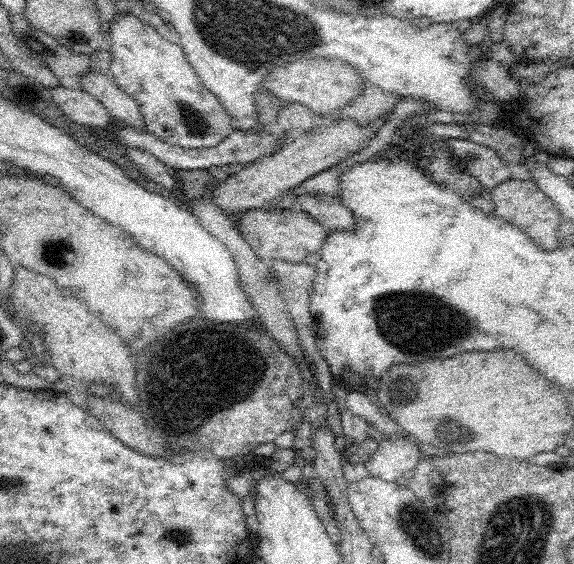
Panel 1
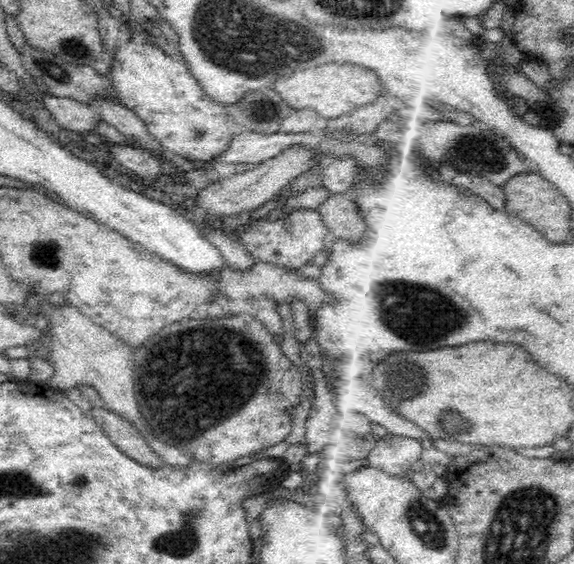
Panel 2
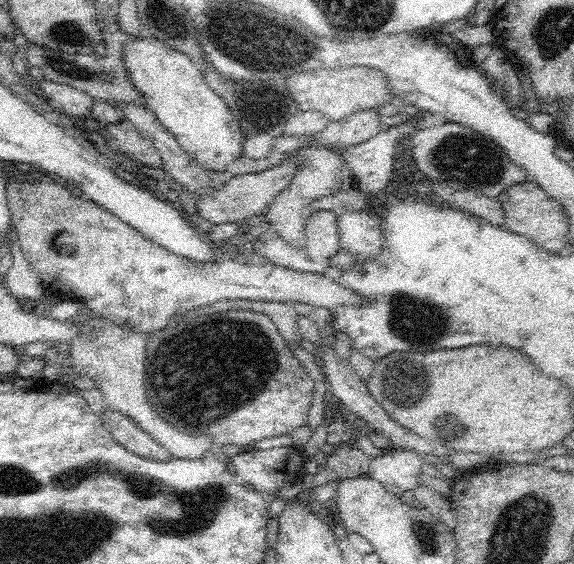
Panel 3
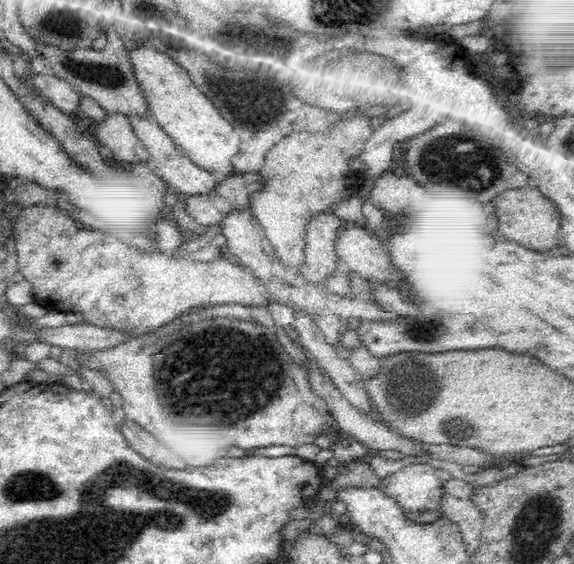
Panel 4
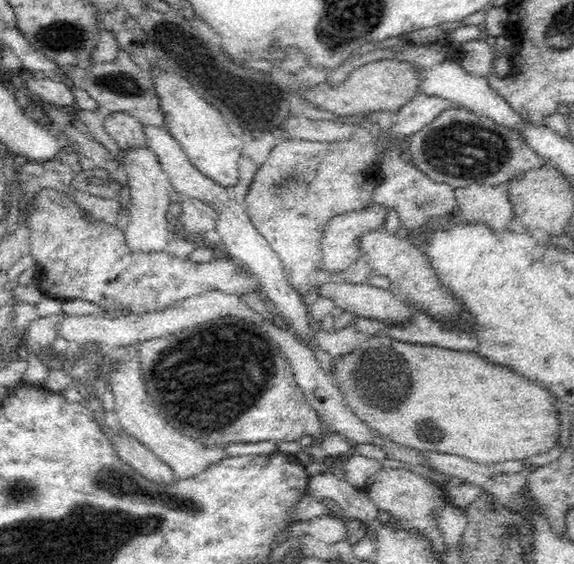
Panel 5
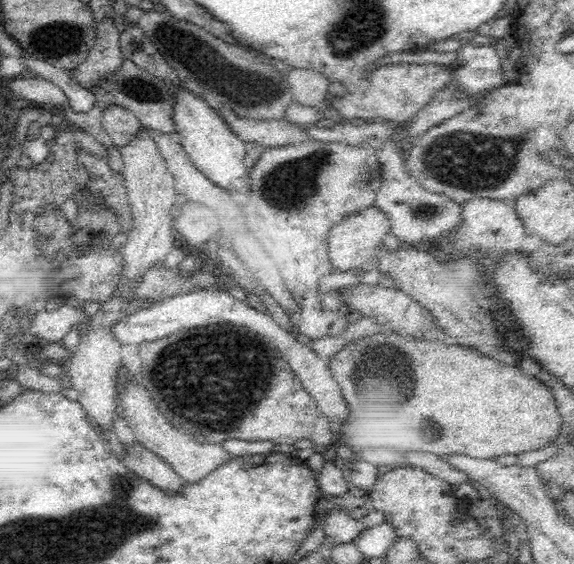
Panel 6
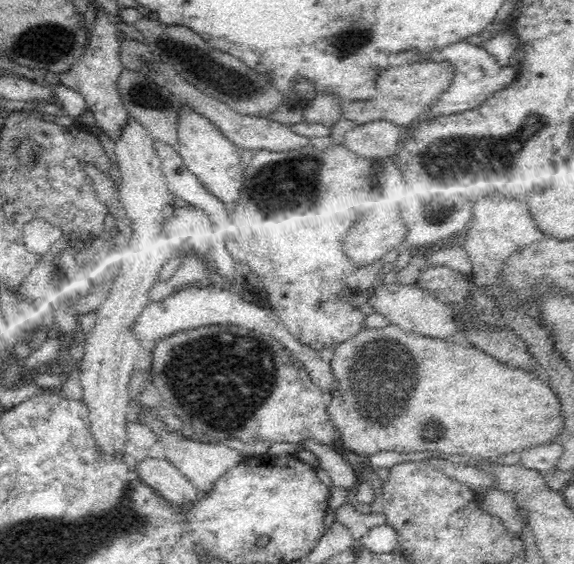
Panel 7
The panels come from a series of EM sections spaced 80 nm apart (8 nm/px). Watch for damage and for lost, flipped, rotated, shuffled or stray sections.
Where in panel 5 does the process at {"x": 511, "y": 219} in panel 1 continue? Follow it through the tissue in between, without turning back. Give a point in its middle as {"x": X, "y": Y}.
{"x": 544, "y": 198}

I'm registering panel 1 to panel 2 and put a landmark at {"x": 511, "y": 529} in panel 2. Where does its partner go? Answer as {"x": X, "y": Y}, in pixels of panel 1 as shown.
{"x": 505, "y": 537}

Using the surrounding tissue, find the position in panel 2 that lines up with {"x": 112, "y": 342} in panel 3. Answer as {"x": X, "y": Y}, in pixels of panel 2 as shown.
{"x": 101, "y": 347}

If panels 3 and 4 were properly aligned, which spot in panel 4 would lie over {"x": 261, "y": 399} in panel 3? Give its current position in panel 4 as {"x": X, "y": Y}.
{"x": 267, "y": 409}

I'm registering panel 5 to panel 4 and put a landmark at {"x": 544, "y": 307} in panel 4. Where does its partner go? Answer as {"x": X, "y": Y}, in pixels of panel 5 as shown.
{"x": 529, "y": 306}

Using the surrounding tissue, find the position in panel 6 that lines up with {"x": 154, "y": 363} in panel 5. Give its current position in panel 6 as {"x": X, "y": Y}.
{"x": 151, "y": 363}

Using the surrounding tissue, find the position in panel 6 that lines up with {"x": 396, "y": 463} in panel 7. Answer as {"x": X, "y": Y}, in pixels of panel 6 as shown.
{"x": 390, "y": 465}

